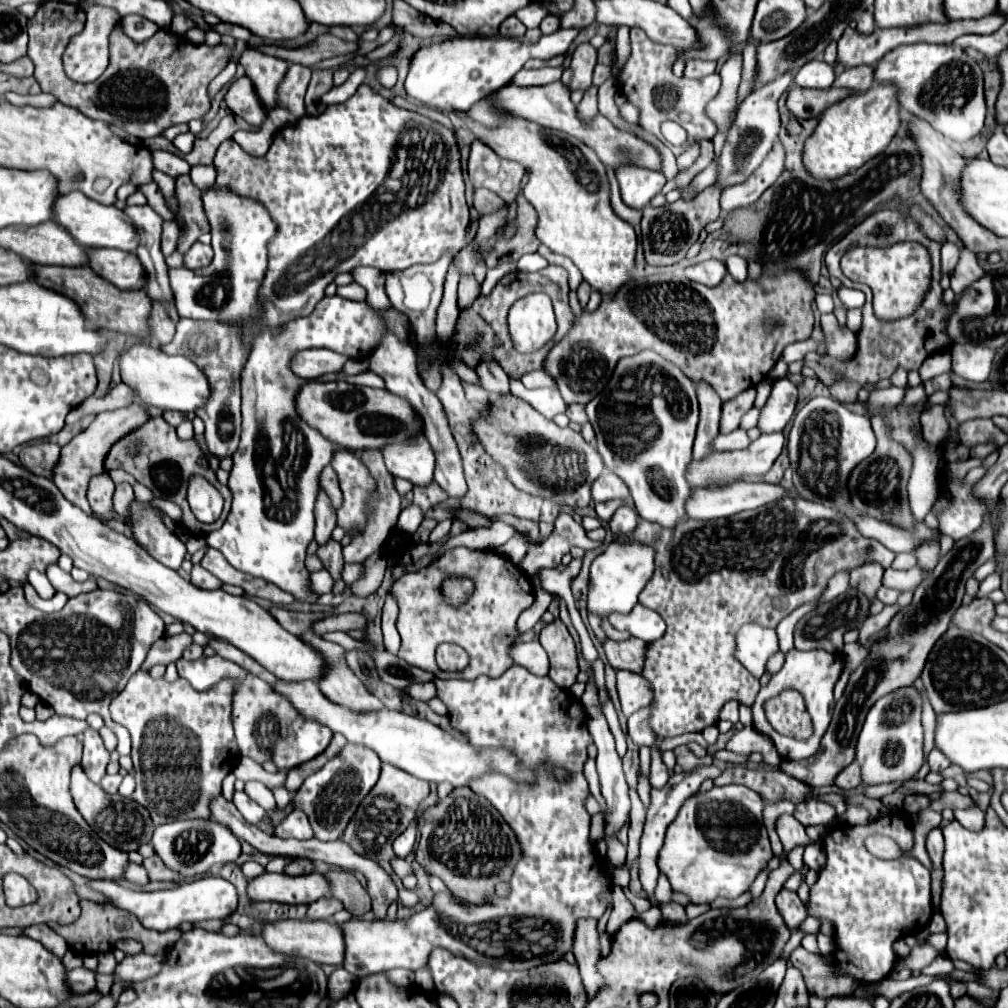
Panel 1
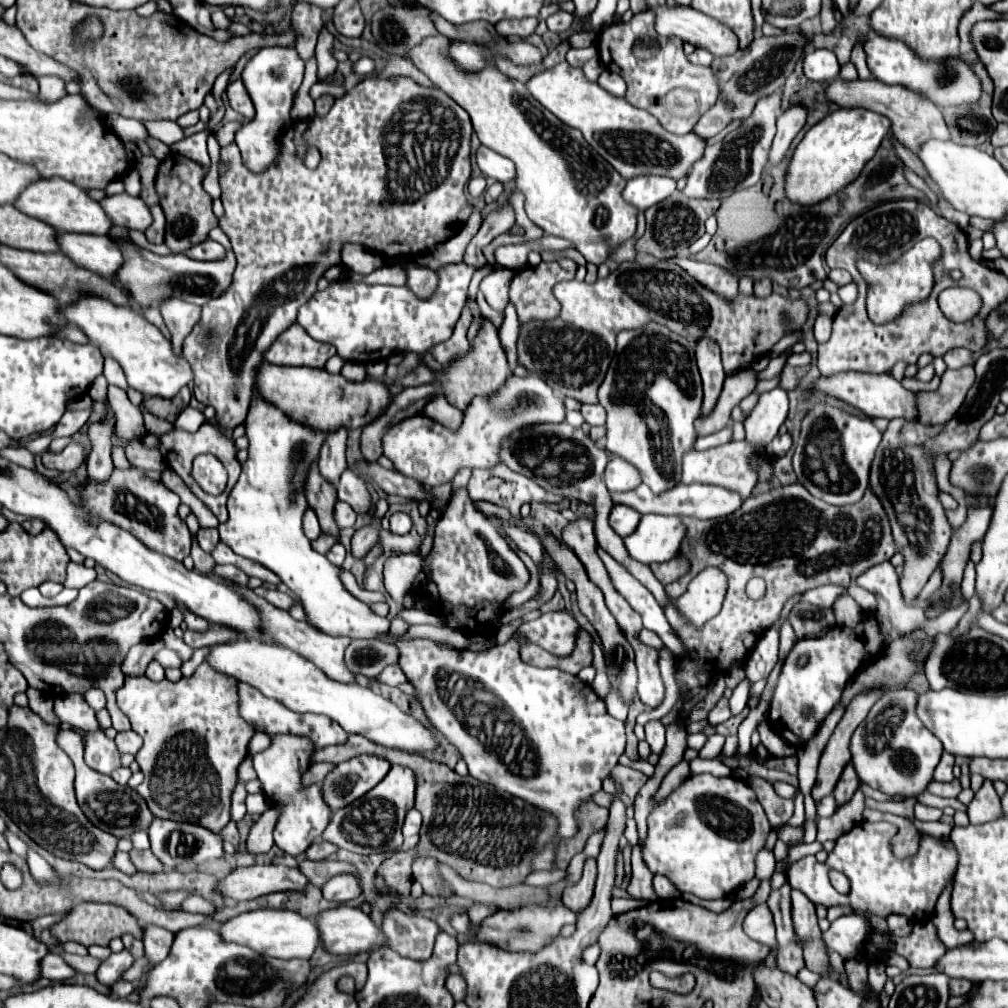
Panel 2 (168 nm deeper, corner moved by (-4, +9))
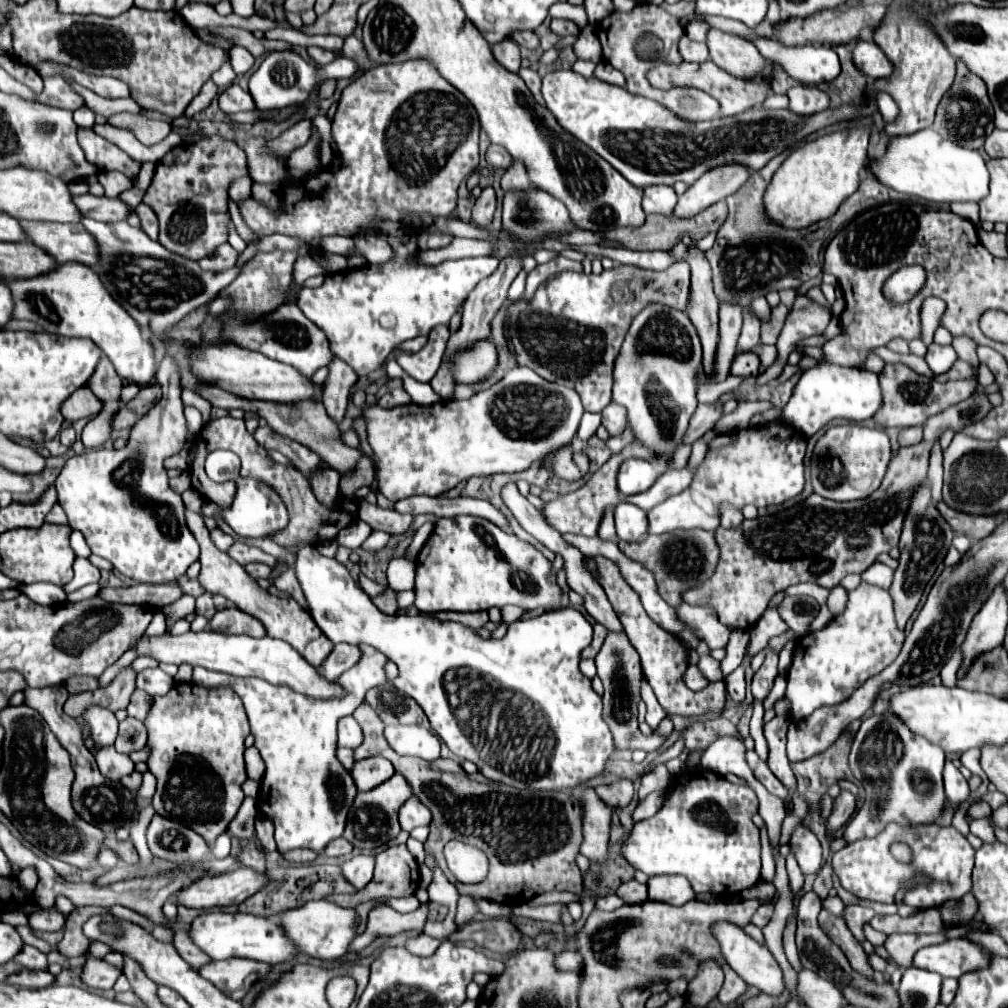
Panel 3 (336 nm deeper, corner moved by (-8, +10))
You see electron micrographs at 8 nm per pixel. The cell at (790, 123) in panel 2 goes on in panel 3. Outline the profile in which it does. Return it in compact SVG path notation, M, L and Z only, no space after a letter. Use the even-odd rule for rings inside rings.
M796 85L788 91L790 105L788 109L794 111L796 115L812 115L818 111L828 109L830 97L818 87L806 87L806 85Z

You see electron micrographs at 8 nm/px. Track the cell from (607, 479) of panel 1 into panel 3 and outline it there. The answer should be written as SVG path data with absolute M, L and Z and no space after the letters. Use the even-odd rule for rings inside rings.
M626 459L618 471L618 489L622 495L636 495L646 491L658 479L658 469L644 459Z

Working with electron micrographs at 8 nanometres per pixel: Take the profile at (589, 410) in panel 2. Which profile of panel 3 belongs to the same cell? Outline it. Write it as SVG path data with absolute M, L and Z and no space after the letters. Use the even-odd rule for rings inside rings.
M612 401L602 409L602 425L610 435L620 435L626 429L626 409Z

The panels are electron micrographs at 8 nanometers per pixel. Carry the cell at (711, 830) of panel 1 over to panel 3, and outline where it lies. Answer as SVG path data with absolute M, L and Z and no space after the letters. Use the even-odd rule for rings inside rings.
M704 767L686 769L666 789L660 811L634 823L630 837L620 847L620 853L634 869L646 873L648 877L684 875L696 893L738 895L760 881L760 831L752 823L752 815L756 811L758 799L750 787L734 785L722 775Z

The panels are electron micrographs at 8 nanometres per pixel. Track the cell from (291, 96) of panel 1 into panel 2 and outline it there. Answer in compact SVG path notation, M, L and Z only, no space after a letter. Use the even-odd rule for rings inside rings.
M298 2L294 12L292 12L290 26L296 28L296 32L298 32L296 50L298 50L300 58L304 62L308 62L310 58L314 58L316 38L318 38L322 26L324 26L322 10L318 6L312 6L312 4L306 4L306 2Z

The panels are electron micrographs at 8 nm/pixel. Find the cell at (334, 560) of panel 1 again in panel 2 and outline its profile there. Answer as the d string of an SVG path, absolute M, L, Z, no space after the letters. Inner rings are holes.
M312 466L312 472L306 480L306 496L308 496L308 504L310 508L316 512L320 528L324 534L334 536L336 540L340 540L340 528L334 520L334 504L338 502L336 498L336 488L334 484L328 484L320 474L318 474L318 466Z

